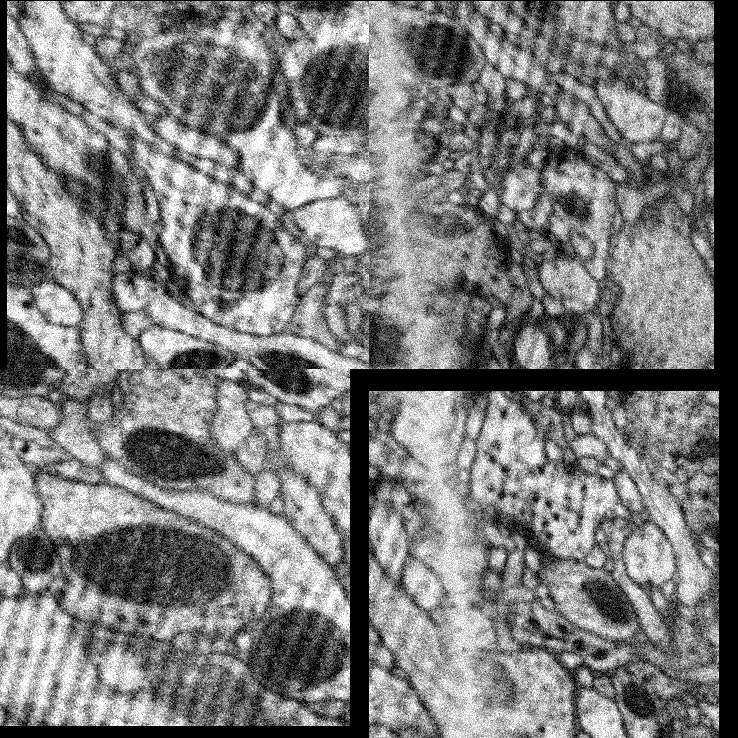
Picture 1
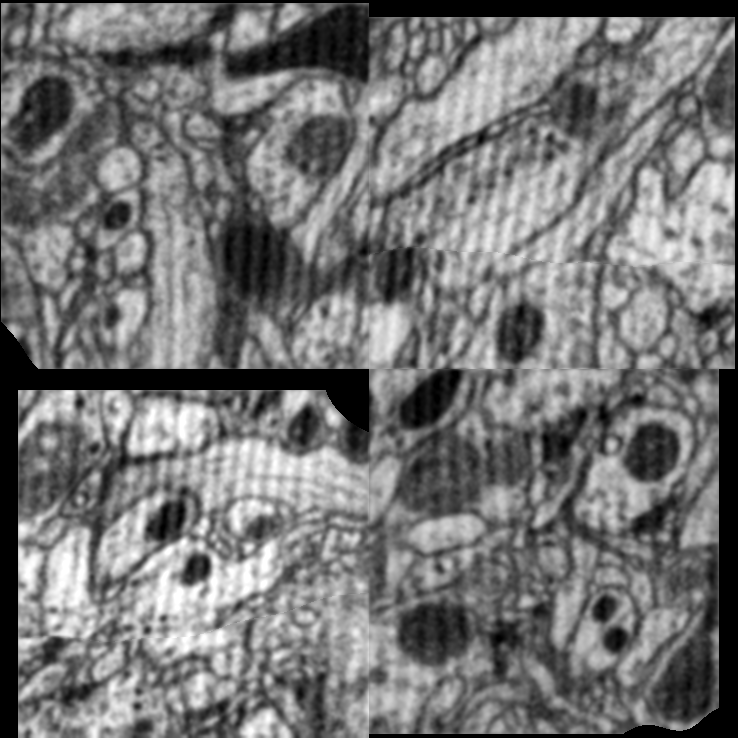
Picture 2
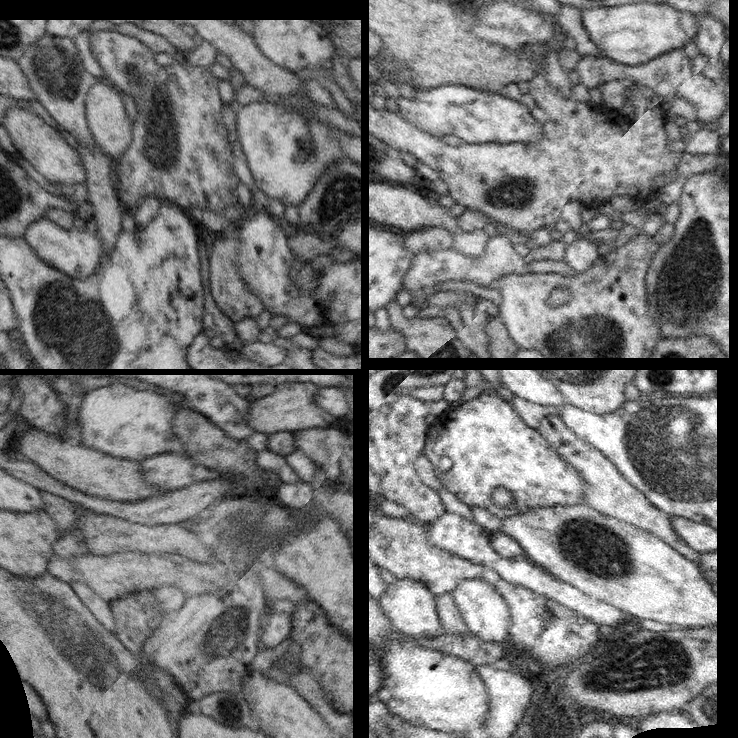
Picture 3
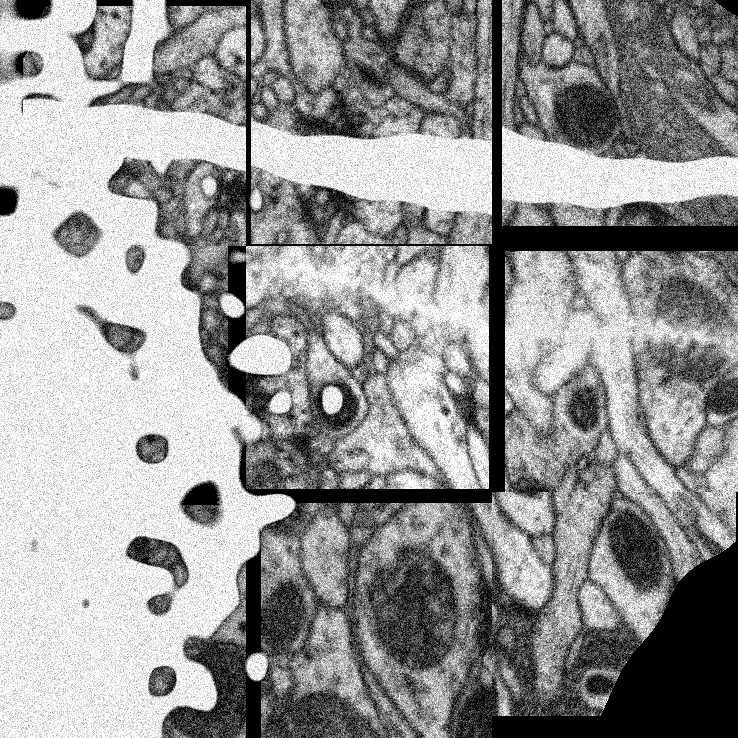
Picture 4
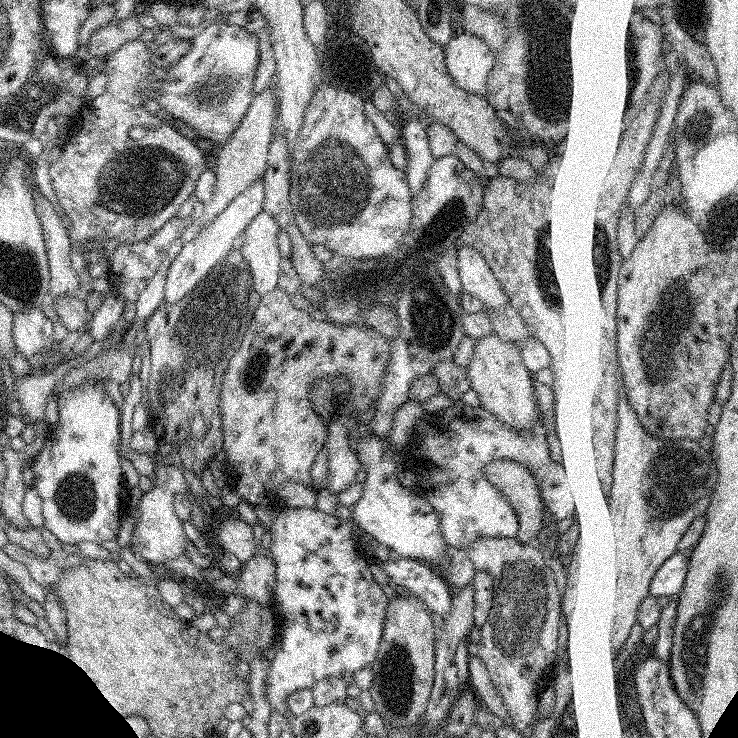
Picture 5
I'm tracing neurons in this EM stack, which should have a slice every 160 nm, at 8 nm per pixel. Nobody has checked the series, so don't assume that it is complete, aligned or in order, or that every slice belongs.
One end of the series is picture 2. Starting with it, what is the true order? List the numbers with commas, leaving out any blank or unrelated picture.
2, 5, 1, 4, 3

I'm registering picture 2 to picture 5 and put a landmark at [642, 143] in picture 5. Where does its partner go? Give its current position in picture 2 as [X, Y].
[43, 46]

